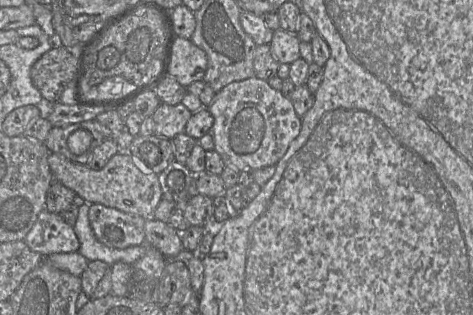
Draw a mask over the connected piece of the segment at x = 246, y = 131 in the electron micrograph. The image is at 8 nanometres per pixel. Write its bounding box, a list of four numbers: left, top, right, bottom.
[208,77,301,171]

